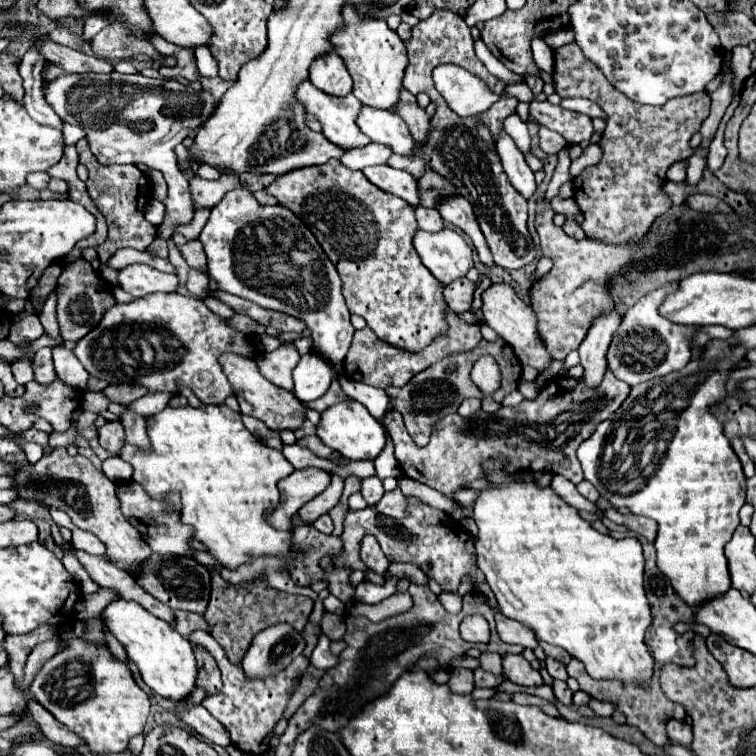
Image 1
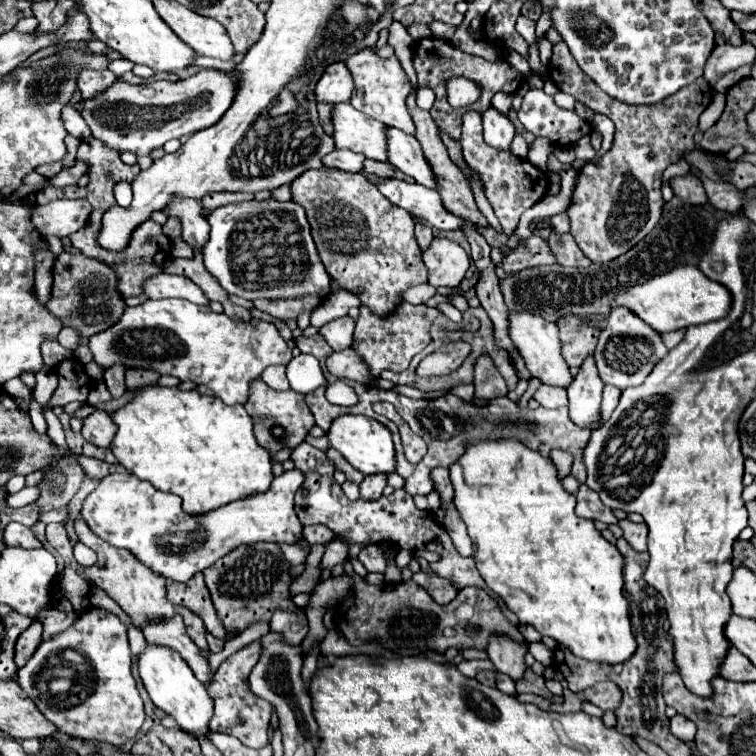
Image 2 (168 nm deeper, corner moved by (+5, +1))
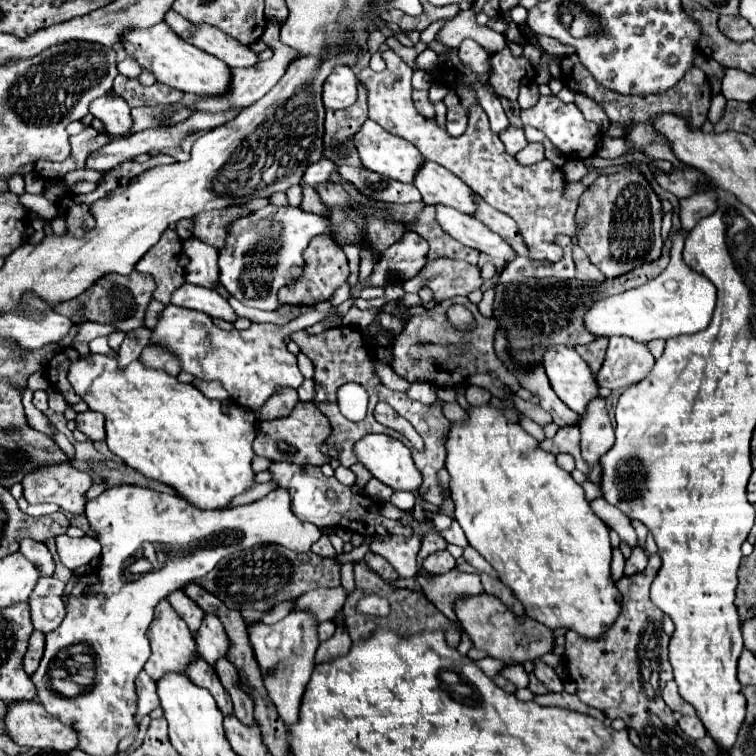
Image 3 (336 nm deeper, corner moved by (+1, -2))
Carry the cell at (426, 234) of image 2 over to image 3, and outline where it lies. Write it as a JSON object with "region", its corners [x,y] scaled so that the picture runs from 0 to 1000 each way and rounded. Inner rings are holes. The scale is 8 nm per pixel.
{"region":[[[534,308],[534,313],[526,321],[521,321],[521,327],[513,327],[505,335],[489,366],[468,377],[466,393],[474,396],[481,380],[511,380],[524,377],[524,369],[529,369],[529,374],[545,369],[561,353],[563,335],[566,321],[556,311]]]}

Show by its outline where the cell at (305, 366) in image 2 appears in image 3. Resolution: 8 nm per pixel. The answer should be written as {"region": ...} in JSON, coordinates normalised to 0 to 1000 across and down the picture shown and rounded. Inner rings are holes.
{"region":[[[405,501],[397,515],[394,515],[394,528],[397,530],[415,530],[415,504]]]}

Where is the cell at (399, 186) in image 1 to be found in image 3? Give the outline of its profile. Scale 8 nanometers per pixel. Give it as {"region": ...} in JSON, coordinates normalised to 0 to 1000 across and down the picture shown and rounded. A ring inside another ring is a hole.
{"region":[[[577,271],[577,290],[582,300],[611,324],[632,329],[664,348],[680,345],[683,335],[677,332],[677,327],[661,311],[638,298],[632,290],[587,271]]]}

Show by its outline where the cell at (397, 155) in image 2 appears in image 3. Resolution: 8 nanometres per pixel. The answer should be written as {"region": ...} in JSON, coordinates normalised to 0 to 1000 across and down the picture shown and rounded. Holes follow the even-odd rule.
{"region":[[[563,213],[553,226],[548,245],[553,247],[561,271],[590,271],[614,284],[630,282],[627,255],[593,224]]]}

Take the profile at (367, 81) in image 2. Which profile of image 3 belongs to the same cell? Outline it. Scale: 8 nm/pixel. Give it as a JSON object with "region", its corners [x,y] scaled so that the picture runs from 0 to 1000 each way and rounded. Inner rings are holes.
{"region":[[[511,67],[511,91],[505,97],[492,94],[489,89],[479,94],[476,107],[487,115],[487,139],[489,157],[505,165],[519,179],[534,181],[545,187],[556,197],[556,202],[574,213],[601,231],[606,231],[630,258],[635,258],[653,276],[675,284],[693,311],[693,319],[701,332],[701,343],[735,348],[746,340],[741,324],[735,324],[738,311],[749,311],[754,316],[765,313],[767,295],[762,292],[762,279],[767,274],[765,263],[749,263],[746,247],[749,237],[741,221],[728,216],[706,216],[701,221],[690,221],[683,216],[677,205],[669,202],[667,189],[656,176],[651,176],[646,155],[635,139],[619,142],[619,171],[611,181],[598,181],[590,171],[577,163],[566,163],[561,152],[556,152],[545,136],[545,91],[519,67]]]}

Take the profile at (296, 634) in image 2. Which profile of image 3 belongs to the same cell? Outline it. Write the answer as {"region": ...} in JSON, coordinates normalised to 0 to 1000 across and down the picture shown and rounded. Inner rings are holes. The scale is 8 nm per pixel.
{"region":[[[447,774],[447,776],[421,776],[418,782],[407,782],[407,787],[394,790],[392,795],[392,808],[410,808],[421,816],[421,821],[434,821],[442,819],[447,808],[452,808],[455,795],[458,795],[460,782]]]}

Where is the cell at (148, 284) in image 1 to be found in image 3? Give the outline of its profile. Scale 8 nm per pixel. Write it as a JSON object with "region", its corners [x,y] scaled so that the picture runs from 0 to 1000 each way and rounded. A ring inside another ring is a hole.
{"region":[[[243,374],[238,382],[233,382],[228,388],[228,401],[246,406],[246,409],[267,411],[283,422],[288,419],[288,422],[296,422],[304,427],[312,425],[312,414],[304,406],[299,393],[294,393],[291,388],[278,385],[272,380],[259,380],[254,374]]]}

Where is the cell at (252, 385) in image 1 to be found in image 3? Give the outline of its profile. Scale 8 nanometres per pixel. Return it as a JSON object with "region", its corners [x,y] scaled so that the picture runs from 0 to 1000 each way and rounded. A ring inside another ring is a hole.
{"region":[[[394,533],[389,544],[381,552],[365,554],[365,557],[344,557],[339,562],[339,581],[336,581],[336,597],[344,604],[352,604],[357,610],[378,610],[392,615],[421,615],[437,612],[437,604],[429,602],[426,591],[434,583],[434,575],[439,573],[439,565],[434,554],[421,544],[415,533]]]}

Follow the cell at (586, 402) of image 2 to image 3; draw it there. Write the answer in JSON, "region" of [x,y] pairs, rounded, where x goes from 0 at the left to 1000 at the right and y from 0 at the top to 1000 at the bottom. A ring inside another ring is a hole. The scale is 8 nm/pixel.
{"region":[[[786,528],[775,549],[767,552],[767,573],[770,573],[770,607],[778,612],[778,636],[794,644],[794,604],[812,586],[812,567],[807,562],[799,528]]]}

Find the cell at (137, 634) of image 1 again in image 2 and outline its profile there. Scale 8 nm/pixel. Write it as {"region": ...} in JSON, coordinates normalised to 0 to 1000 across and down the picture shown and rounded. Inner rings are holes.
{"region":[[[193,849],[190,860],[183,865],[183,886],[198,926],[220,944],[233,950],[241,966],[251,968],[254,974],[275,968],[275,952],[280,947],[280,923],[275,921],[272,907],[257,897],[254,886],[249,884],[249,878],[243,878],[235,862]]]}

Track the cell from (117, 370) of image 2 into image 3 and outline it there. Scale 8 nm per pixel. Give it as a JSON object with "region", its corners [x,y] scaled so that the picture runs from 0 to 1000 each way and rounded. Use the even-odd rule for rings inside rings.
{"region":[[[183,433],[180,438],[167,440],[167,448],[161,451],[159,464],[156,464],[159,485],[164,488],[169,480],[175,480],[177,475],[183,475],[185,467],[188,467],[188,462],[196,454],[198,454],[198,435],[193,435],[193,433]]]}

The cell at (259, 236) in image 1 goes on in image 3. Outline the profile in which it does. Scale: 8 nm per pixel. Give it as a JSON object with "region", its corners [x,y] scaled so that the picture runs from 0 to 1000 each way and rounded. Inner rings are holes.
{"region":[[[352,271],[331,287],[320,287],[304,298],[299,329],[291,332],[291,372],[299,385],[328,406],[347,411],[365,411],[368,382],[399,361],[399,335],[415,311],[434,308],[439,303],[437,290],[415,282],[405,282],[394,274]]]}

